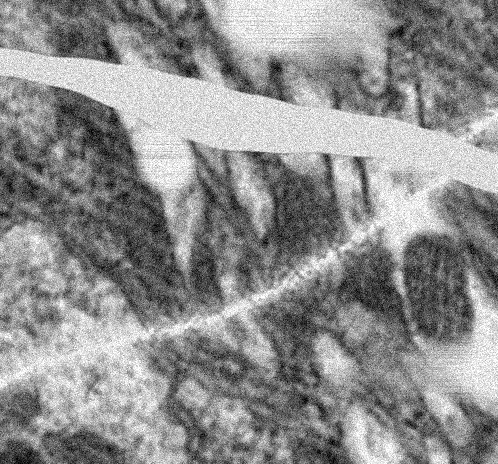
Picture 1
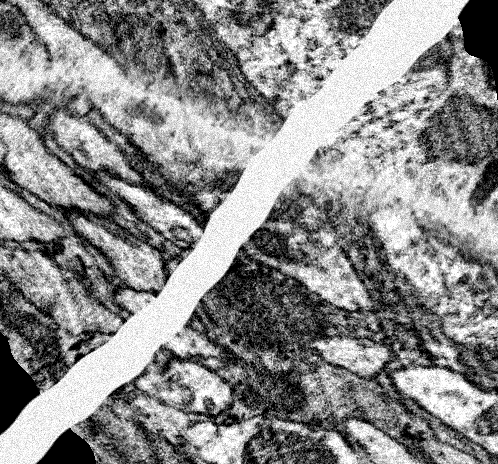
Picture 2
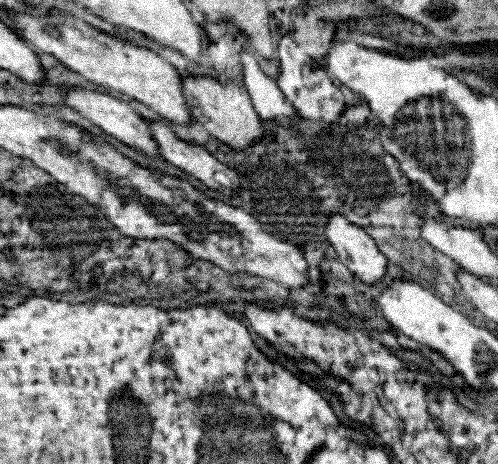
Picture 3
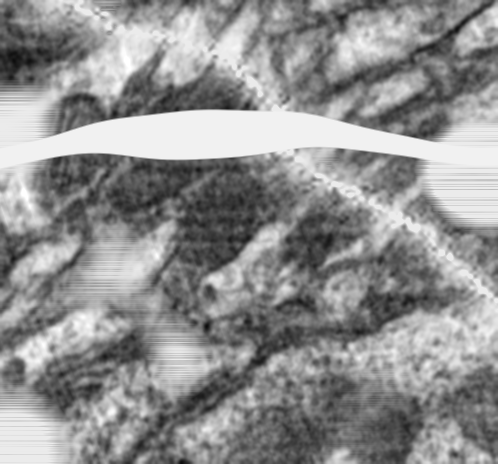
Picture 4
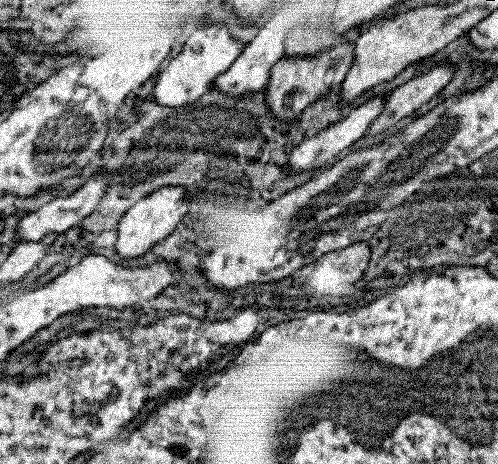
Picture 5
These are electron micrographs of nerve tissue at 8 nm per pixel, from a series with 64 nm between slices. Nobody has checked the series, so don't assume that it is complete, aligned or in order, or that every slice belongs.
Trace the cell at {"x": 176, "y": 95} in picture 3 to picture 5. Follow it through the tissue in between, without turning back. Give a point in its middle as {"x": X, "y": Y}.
{"x": 383, "y": 53}

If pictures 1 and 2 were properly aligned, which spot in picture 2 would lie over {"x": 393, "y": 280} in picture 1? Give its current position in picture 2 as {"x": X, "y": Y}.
{"x": 281, "y": 419}

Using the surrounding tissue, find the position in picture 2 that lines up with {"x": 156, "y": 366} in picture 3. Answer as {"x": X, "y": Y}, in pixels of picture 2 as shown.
{"x": 305, "y": 70}

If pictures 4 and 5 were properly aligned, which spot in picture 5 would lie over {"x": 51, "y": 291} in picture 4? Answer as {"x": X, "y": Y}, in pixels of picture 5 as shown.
{"x": 45, "y": 256}

